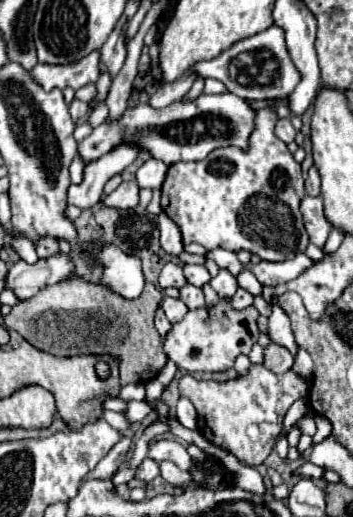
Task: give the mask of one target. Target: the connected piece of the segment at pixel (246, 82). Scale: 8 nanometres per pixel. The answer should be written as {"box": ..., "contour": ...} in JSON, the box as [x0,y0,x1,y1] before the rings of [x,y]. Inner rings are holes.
{"box":[181,25,299,99],"contour":[[[271,25],[265,31],[259,31],[251,37],[245,37],[225,49],[219,57],[209,61],[195,63],[181,79],[189,75],[199,75],[203,79],[213,77],[221,81],[229,93],[243,97],[243,99],[283,99],[287,97],[295,85],[299,83],[299,71],[295,69],[287,47],[285,47],[285,33],[281,27]]]}

